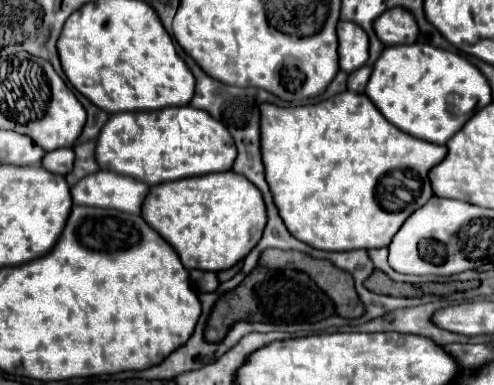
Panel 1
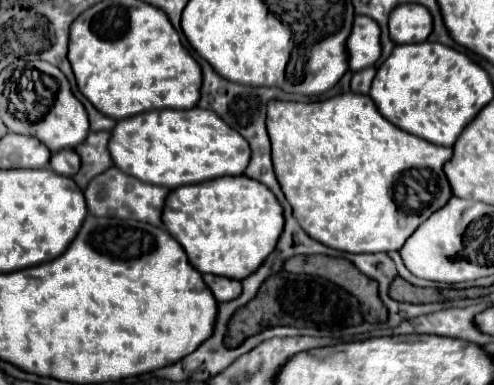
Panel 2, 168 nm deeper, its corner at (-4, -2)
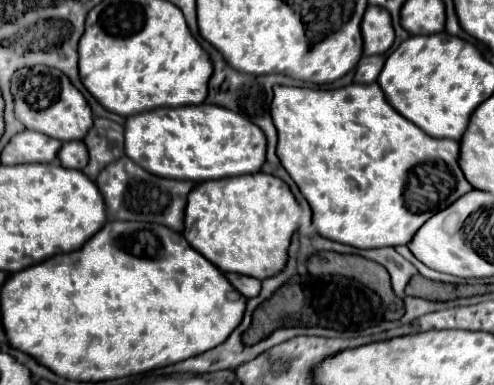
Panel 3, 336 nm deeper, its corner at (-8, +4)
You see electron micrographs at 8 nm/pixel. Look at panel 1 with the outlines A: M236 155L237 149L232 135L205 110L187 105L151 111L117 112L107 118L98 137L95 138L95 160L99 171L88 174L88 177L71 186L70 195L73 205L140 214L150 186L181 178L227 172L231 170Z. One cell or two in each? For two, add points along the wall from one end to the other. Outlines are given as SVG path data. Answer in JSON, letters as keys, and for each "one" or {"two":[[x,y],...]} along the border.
{"A":{"two":[[99,169],[130,175],[144,181],[149,186]]}}

